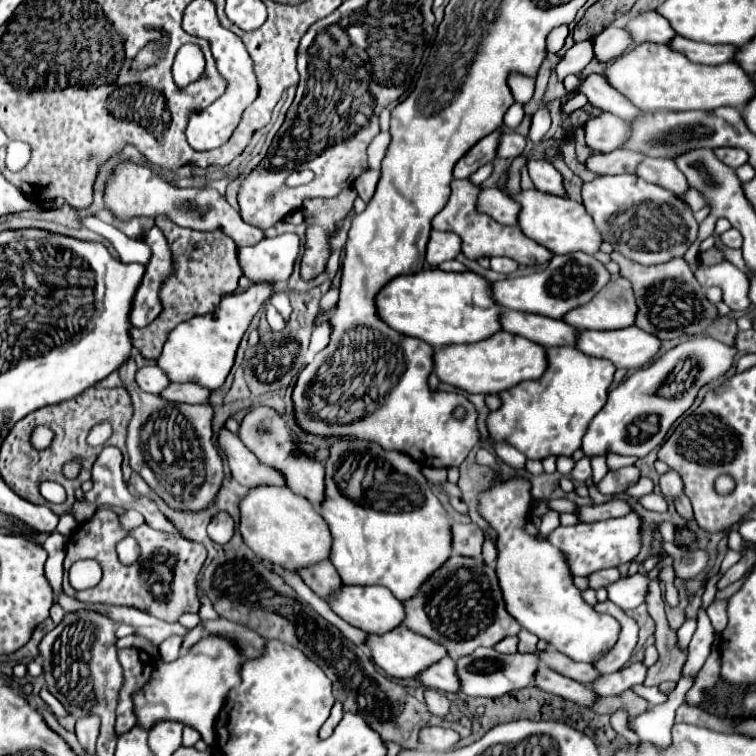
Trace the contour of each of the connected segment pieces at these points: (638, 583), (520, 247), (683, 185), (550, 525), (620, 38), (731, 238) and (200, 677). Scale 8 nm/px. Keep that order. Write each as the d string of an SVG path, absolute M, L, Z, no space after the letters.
M635 574L635 576L623 576L621 580L617 580L615 584L605 586L607 590L607 598L617 604L621 610L629 612L633 608L637 608L647 594L647 586L649 586L651 578L643 576L643 574Z
M453 180L451 182L451 198L447 206L433 218L433 230L451 230L461 238L461 252L469 260L479 260L483 256L493 258L493 256L507 256L513 258L519 264L525 266L535 266L535 264L545 264L547 260L553 258L547 248L541 244L535 244L533 240L527 240L523 232L519 232L519 226L503 226L491 216L481 216L475 212L475 200L479 194L479 186L473 186L469 180Z
M645 158L637 166L635 174L651 184L675 192L677 196L681 196L687 190L687 178L679 172L671 158Z
M549 510L549 512L545 512L541 516L541 534L543 536L547 536L549 532L553 532L557 526L559 526L559 514L557 512Z
M605 28L595 38L593 46L595 46L595 56L601 62L609 62L621 56L631 46L631 38L623 32L623 28Z
M735 228L727 230L725 234L721 234L721 240L723 240L723 244L727 244L729 248L741 248L741 242L743 242L743 238L739 236L739 230L735 230Z
M215 636L201 638L193 648L189 648L185 656L179 656L175 662L165 664L159 660L155 664L151 680L133 694L137 724L149 732L159 722L175 720L197 730L203 742L209 748L215 748L215 716L219 714L227 692L239 684L241 662L243 658L235 652L235 648Z

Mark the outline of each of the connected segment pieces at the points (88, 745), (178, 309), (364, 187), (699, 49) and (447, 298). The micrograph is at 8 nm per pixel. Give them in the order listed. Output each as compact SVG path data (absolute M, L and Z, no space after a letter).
M87 716L87 718L77 720L75 734L77 734L81 746L89 754L95 754L95 740L97 740L97 734L99 734L99 718L97 716Z
M157 216L155 226L167 238L169 250L173 254L173 274L165 278L159 288L161 300L161 314L145 328L129 328L131 342L139 354L145 356L159 356L167 334L181 322L211 312L219 300L237 288L237 280L241 278L241 266L237 262L237 244L220 229L213 232L196 231L190 228L181 228L169 222L167 216Z
M367 170L367 172L363 172L363 174L355 180L353 188L355 188L357 194L363 198L363 202L369 202L369 200L373 198L373 192L375 192L375 188L377 188L377 182L379 182L379 172Z
M675 36L671 40L671 48L675 52L683 52L691 62L699 62L699 64L731 62L737 50L737 48L731 48L731 44L703 44L703 42L687 40L683 36Z
M439 268L417 274L401 274L375 296L377 316L393 330L425 340L433 348L445 344L469 344L499 332L499 306L491 298L491 286L473 272L443 272Z

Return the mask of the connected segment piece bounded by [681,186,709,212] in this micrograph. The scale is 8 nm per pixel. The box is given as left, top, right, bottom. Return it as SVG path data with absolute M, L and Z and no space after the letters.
M689 186L689 190L681 196L681 200L683 200L683 202L685 202L693 212L697 212L697 210L701 210L701 208L709 206L709 204L707 204L707 200L703 198L703 194L701 194L699 190L691 188L691 186Z

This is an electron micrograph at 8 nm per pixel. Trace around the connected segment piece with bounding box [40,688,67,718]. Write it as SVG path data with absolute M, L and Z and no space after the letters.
M41 689L40 697L50 707L52 713L55 716L57 716L58 718L67 716L67 711L65 710L64 706L47 689Z

